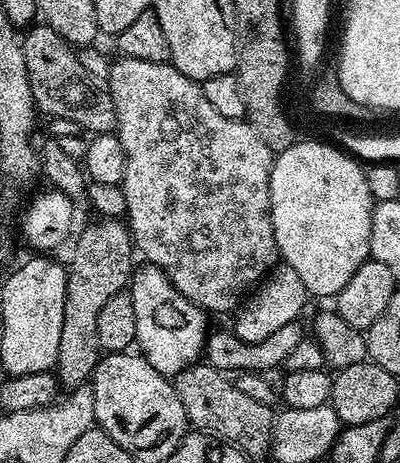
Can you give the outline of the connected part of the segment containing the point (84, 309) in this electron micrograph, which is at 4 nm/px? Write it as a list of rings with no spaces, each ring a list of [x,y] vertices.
[[[99,217],[90,222],[73,239],[74,251],[66,266],[64,328],[60,328],[60,348],[54,365],[59,387],[87,385],[100,357],[96,336],[96,319],[112,296],[123,293],[130,285],[132,239],[125,221]]]

